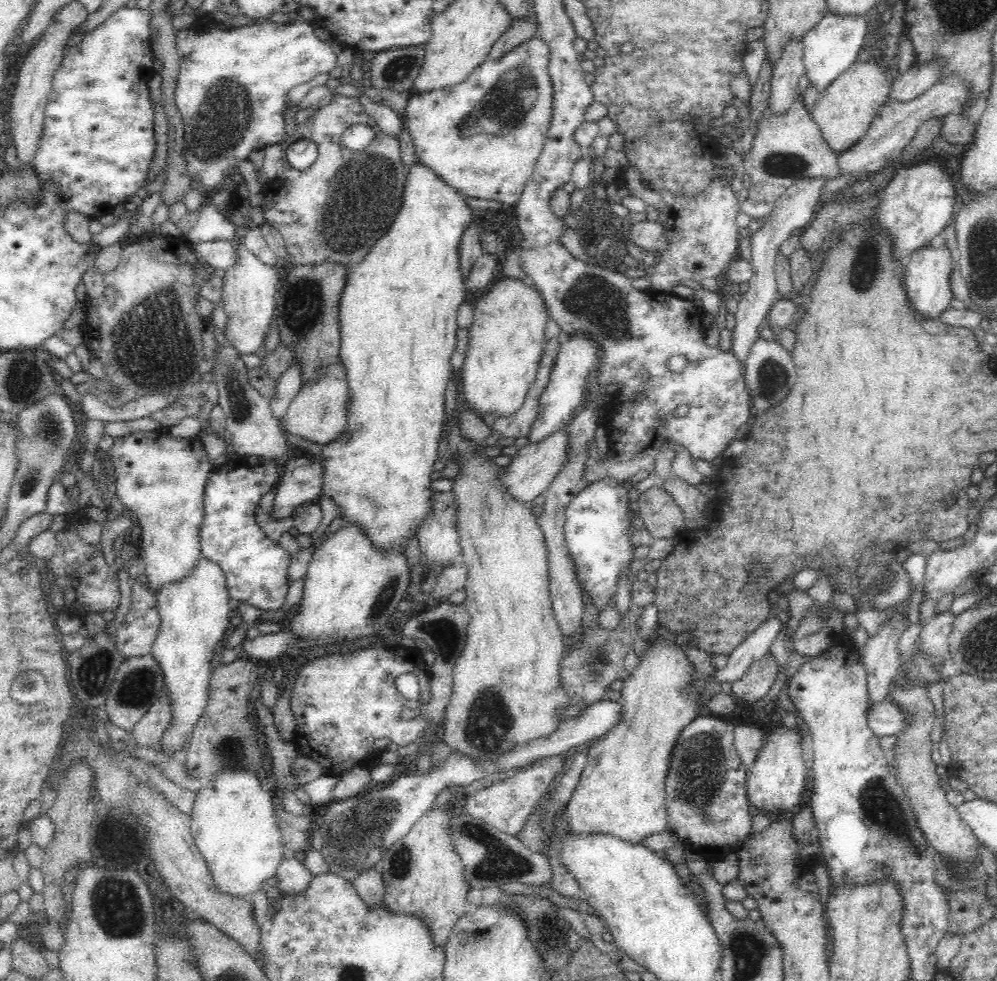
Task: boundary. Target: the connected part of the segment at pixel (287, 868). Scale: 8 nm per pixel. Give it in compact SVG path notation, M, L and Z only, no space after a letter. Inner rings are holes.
M290 853L277 866L275 876L279 880L278 888L283 894L296 894L306 890L313 874L304 867L302 861L296 860Z

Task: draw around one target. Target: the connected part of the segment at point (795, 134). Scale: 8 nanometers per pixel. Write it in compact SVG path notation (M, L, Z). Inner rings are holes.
M800 97L784 116L775 116L767 109L760 122L752 148L743 158L745 172L751 177L751 185L747 190L746 198L739 203L740 212L752 218L769 216L775 202L786 189L798 181L802 179L834 180L842 176L837 153L825 141L820 127L807 112Z

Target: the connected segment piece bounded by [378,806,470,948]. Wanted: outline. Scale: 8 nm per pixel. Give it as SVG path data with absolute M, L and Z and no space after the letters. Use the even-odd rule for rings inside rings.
M448 806L430 809L405 837L396 841L378 863L384 881L384 905L390 913L414 915L426 921L437 948L445 948L454 926L466 913L466 895L470 885L464 878L462 863L452 847L448 829Z

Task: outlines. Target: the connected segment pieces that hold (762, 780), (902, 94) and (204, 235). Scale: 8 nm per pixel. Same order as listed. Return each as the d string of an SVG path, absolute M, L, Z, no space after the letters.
M779 727L761 746L754 764L748 769L746 778L746 797L758 812L764 811L774 816L795 812L804 792L804 777L807 775L802 759L802 737L798 730Z
M940 61L923 65L913 64L905 73L893 81L888 94L891 102L910 102L926 92L940 78Z
M210 197L205 198L197 214L199 215L194 228L185 235L185 244L189 247L197 243L216 240L230 240L236 236L234 225L222 217L220 211L212 205Z

